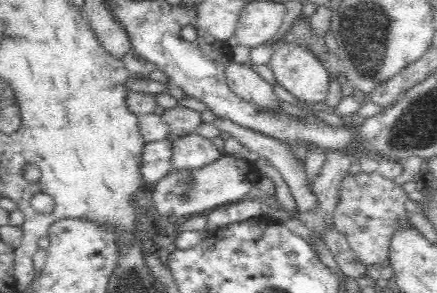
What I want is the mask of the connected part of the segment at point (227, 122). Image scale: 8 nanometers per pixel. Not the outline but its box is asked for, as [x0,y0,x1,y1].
[213,116,320,213]

